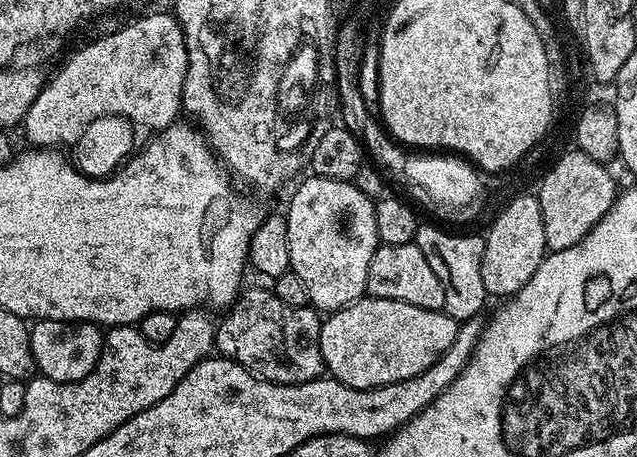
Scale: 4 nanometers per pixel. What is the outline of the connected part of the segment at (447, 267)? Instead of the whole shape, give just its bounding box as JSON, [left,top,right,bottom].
[414,225,489,321]

